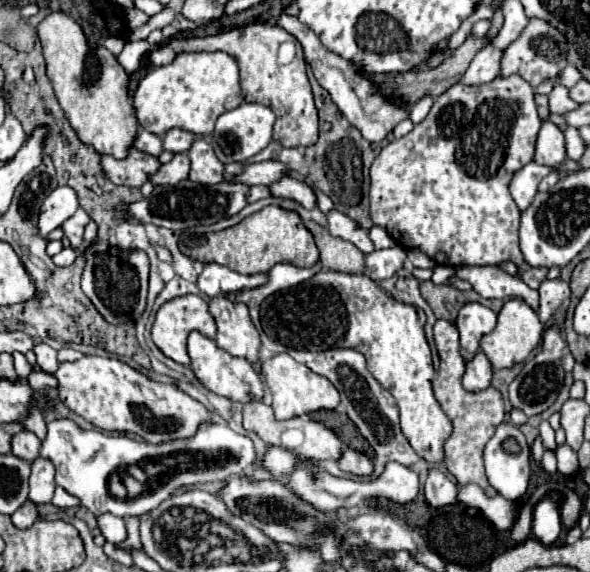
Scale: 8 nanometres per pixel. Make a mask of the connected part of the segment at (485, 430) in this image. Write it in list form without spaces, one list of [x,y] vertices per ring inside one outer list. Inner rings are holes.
[[[438,320],[434,324],[434,342],[440,354],[440,368],[438,368],[438,376],[434,380],[434,394],[436,400],[440,402],[442,410],[448,414],[448,418],[454,424],[454,432],[450,434],[450,438],[444,444],[446,456],[444,456],[444,464],[448,468],[450,474],[456,476],[460,486],[466,484],[478,484],[484,494],[488,498],[498,496],[498,492],[490,486],[486,474],[484,474],[484,464],[482,464],[482,450],[486,446],[486,442],[492,438],[494,430],[504,422],[504,402],[502,396],[496,388],[486,388],[482,392],[466,392],[462,388],[462,374],[466,370],[464,366],[464,358],[460,356],[460,342],[458,342],[458,330],[452,322],[446,320]]]

